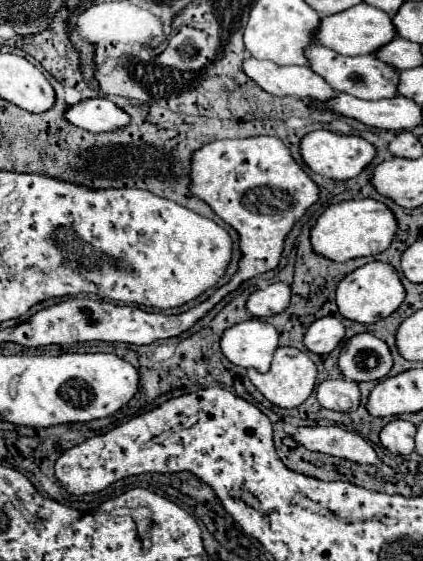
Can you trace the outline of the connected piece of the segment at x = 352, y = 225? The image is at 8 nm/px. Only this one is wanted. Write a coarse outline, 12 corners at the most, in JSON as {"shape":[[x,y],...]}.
{"shape":[[385,202],[329,206],[311,230],[315,252],[347,262],[395,238]]}

